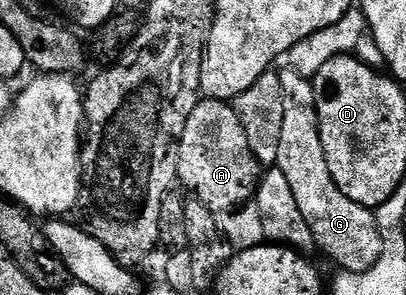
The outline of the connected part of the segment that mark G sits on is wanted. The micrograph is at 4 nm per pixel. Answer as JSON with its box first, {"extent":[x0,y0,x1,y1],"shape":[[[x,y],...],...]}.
{"extent":[277,70,382,272],"shape":[[[293,70],[286,71],[279,72],[285,114],[283,115],[283,125],[281,126],[281,134],[279,135],[279,163],[277,167],[283,171],[285,178],[289,178],[289,186],[293,186],[293,198],[297,198],[297,206],[301,206],[301,214],[305,214],[305,222],[309,222],[309,230],[313,234],[318,251],[323,251],[333,263],[340,264],[337,266],[344,272],[367,272],[374,269],[378,260],[382,260],[382,240],[381,234],[378,232],[378,224],[375,221],[375,212],[372,209],[361,206],[357,202],[353,202],[349,198],[345,198],[345,194],[341,194],[341,190],[337,190],[337,182],[333,182],[333,174],[329,174],[329,166],[325,162],[325,150],[321,146],[321,138],[319,137],[319,119],[317,118],[317,110],[315,109],[315,85],[306,76],[297,74]]]}

